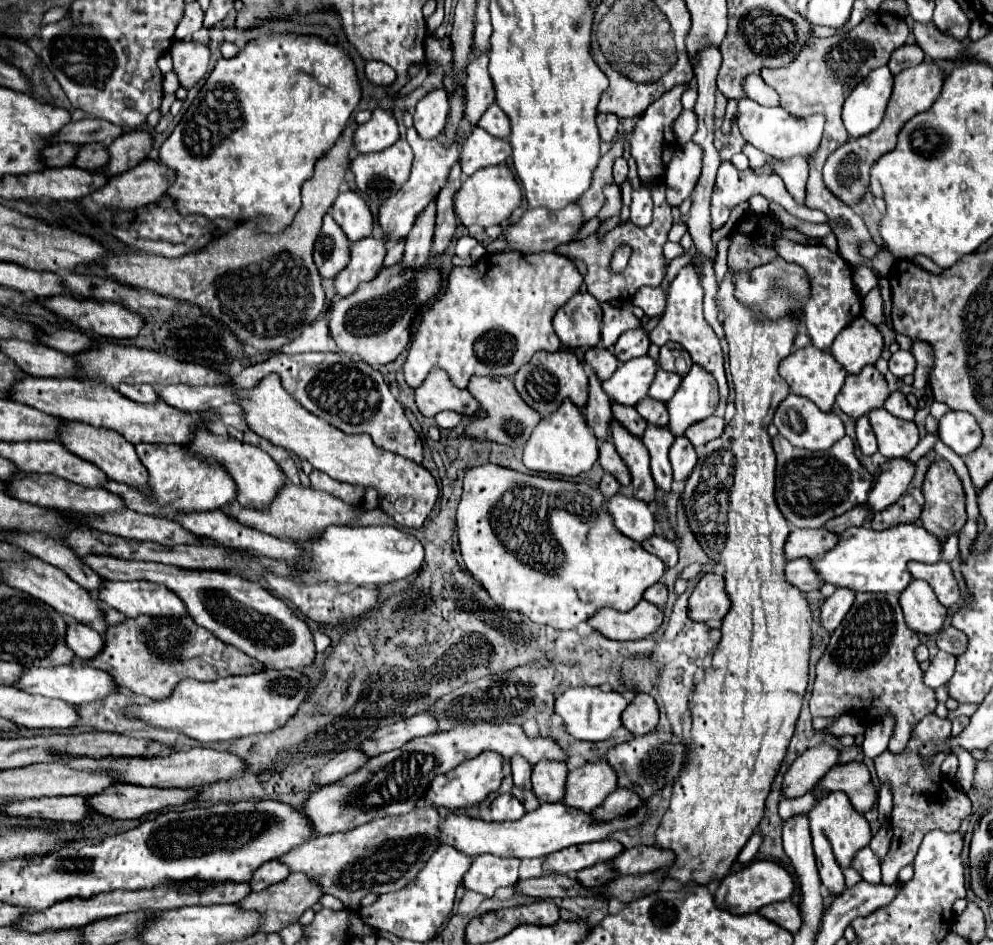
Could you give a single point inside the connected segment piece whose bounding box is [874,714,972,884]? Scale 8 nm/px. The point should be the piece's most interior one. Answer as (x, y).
(916, 811)

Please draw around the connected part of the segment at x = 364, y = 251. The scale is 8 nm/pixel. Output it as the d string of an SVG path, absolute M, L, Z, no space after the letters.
M366 236L358 242L350 244L350 262L348 266L336 276L336 292L340 296L352 294L360 282L372 280L384 262L386 246L382 238Z

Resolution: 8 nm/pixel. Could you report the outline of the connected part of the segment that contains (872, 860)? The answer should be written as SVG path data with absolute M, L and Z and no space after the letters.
M868 846L856 852L852 858L852 868L856 868L866 882L880 882L880 860Z

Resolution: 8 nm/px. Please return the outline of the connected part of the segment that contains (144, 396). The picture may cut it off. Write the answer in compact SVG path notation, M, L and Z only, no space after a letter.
M120 384L118 390L122 396L134 400L134 402L158 402L160 396L150 384Z

